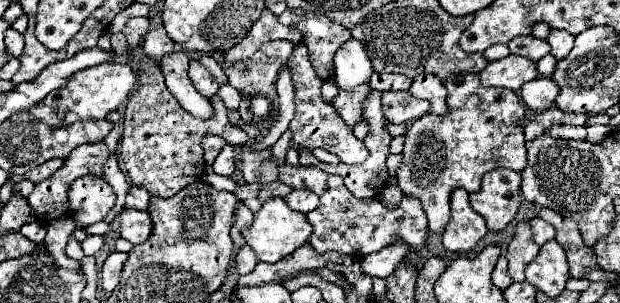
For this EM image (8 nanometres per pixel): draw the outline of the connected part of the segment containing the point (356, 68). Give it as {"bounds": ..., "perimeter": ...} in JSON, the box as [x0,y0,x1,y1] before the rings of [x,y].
{"bounds":[335,39,373,91],"perimeter":[[[349,39],[335,53],[335,83],[343,91],[351,91],[357,85],[369,83],[373,75],[371,61],[357,39]]]}

